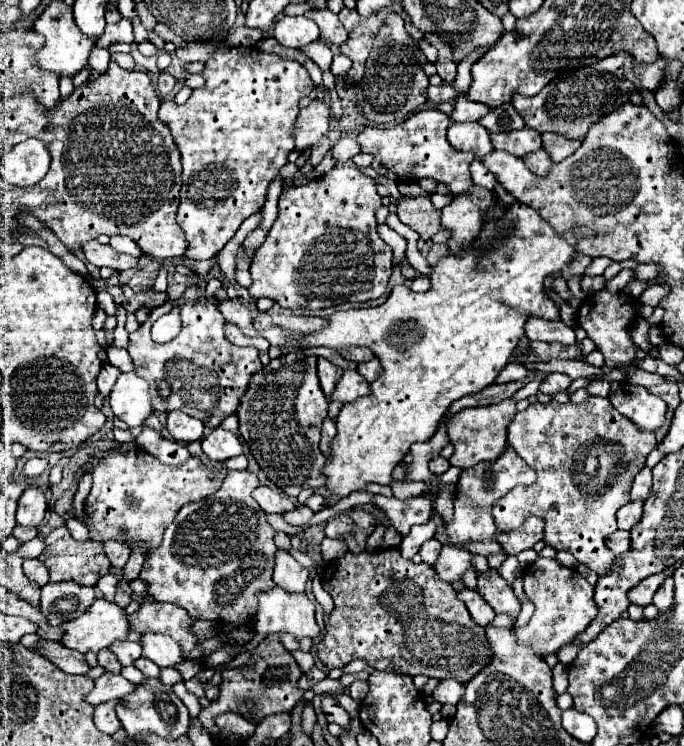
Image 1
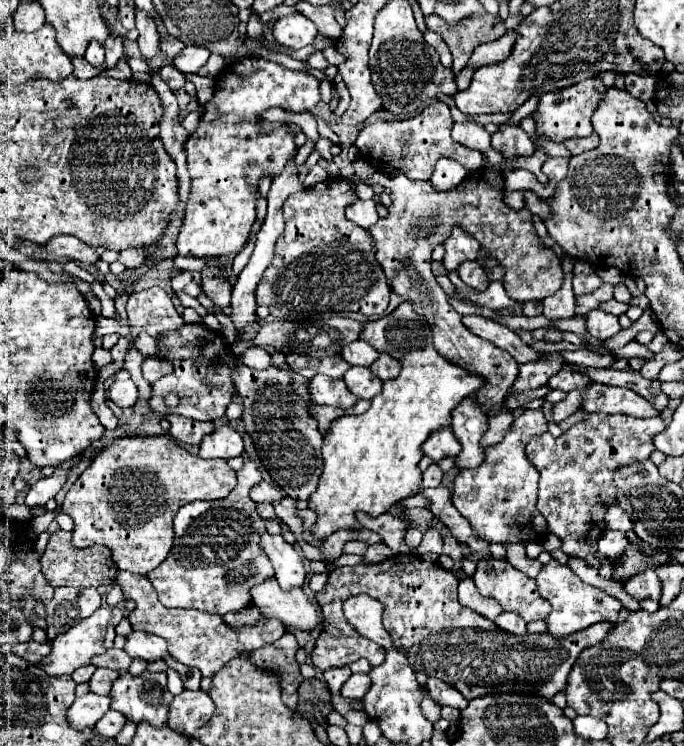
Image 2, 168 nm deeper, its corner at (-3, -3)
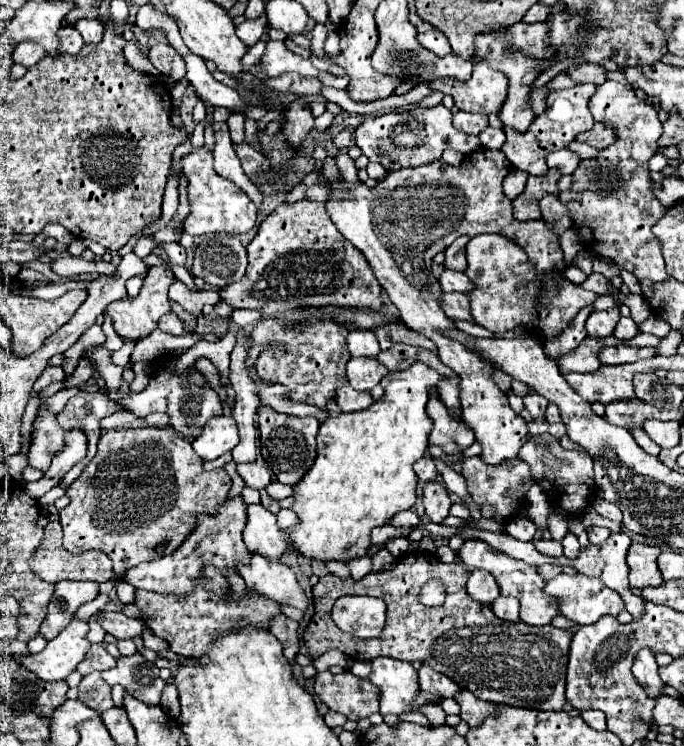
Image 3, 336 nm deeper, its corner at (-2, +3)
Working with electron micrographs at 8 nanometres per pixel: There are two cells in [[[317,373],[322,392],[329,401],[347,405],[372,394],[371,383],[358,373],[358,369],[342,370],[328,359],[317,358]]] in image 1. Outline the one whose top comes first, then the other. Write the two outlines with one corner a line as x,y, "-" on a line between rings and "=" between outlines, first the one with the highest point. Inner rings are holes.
317,358
318,379
322,392
324,392
327,399
329,399
329,395
333,394
334,389
336,389
336,385
340,382
343,372
345,370
329,362
328,359
=
358,369
345,370
337,383
329,401
343,402
344,405
357,401
357,398
372,394
371,383
358,373

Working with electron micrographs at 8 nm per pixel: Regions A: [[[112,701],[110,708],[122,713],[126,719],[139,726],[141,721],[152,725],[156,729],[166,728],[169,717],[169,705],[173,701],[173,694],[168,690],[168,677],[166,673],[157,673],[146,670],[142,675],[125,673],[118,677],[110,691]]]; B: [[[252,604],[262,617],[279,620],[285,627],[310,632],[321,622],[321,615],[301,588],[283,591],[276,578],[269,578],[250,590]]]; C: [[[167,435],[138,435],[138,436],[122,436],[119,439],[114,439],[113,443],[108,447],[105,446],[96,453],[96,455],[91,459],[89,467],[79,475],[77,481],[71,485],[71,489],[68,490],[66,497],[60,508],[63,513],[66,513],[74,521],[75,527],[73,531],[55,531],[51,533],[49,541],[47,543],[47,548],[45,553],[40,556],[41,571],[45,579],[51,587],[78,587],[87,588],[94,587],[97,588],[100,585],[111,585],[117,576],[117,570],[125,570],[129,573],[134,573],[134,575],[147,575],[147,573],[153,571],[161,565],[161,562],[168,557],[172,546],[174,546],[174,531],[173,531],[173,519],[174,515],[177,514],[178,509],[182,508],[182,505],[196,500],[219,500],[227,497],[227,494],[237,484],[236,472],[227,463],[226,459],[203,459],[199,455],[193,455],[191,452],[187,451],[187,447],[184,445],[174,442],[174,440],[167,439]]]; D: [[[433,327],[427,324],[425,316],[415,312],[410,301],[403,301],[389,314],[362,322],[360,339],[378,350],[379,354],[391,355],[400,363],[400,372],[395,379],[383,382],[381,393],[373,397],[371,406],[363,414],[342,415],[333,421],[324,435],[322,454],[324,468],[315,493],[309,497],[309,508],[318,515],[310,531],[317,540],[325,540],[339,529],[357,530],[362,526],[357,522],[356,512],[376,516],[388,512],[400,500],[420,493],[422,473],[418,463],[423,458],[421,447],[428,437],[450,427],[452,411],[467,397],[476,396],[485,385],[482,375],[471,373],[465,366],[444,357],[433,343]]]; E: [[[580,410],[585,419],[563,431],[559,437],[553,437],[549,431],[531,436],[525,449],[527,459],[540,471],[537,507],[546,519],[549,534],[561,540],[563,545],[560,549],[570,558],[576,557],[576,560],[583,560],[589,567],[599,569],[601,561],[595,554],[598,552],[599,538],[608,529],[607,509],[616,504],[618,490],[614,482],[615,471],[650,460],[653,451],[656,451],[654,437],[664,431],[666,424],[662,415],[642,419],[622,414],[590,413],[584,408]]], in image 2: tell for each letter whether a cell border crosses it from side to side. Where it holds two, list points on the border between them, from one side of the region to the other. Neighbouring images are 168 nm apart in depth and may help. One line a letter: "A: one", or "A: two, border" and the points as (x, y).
A: one
B: one
C: two, border (72, 532), (71, 543), (74, 546), (104, 544), (110, 550), (111, 558), (118, 569)
D: one
E: one

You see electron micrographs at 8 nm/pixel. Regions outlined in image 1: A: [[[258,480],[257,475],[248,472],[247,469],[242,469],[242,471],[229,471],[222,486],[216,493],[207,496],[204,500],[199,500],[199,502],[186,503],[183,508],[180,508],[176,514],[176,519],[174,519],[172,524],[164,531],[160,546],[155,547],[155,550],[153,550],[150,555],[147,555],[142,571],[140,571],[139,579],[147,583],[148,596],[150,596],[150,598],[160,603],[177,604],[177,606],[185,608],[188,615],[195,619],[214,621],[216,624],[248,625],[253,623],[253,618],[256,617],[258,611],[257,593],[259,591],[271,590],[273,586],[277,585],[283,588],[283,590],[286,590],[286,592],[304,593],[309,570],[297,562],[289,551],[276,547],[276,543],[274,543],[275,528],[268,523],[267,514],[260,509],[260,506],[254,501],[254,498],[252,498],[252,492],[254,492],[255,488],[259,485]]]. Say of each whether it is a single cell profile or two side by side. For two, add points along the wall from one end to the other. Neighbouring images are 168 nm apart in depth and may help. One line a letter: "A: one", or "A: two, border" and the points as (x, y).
A: two, border (277, 548), (272, 569), (272, 580), (275, 584)

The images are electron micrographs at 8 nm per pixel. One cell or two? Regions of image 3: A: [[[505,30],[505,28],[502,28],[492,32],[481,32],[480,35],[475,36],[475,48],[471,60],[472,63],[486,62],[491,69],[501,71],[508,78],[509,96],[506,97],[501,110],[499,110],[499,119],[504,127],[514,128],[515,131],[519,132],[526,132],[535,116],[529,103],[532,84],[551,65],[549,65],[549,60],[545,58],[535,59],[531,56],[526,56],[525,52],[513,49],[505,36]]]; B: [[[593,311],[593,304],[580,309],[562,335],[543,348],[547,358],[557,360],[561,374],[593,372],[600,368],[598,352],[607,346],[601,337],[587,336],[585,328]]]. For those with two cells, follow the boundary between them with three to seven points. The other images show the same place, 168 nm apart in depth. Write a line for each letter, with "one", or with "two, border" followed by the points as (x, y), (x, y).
A: one
B: two, border (587, 336), (572, 349), (558, 360)

